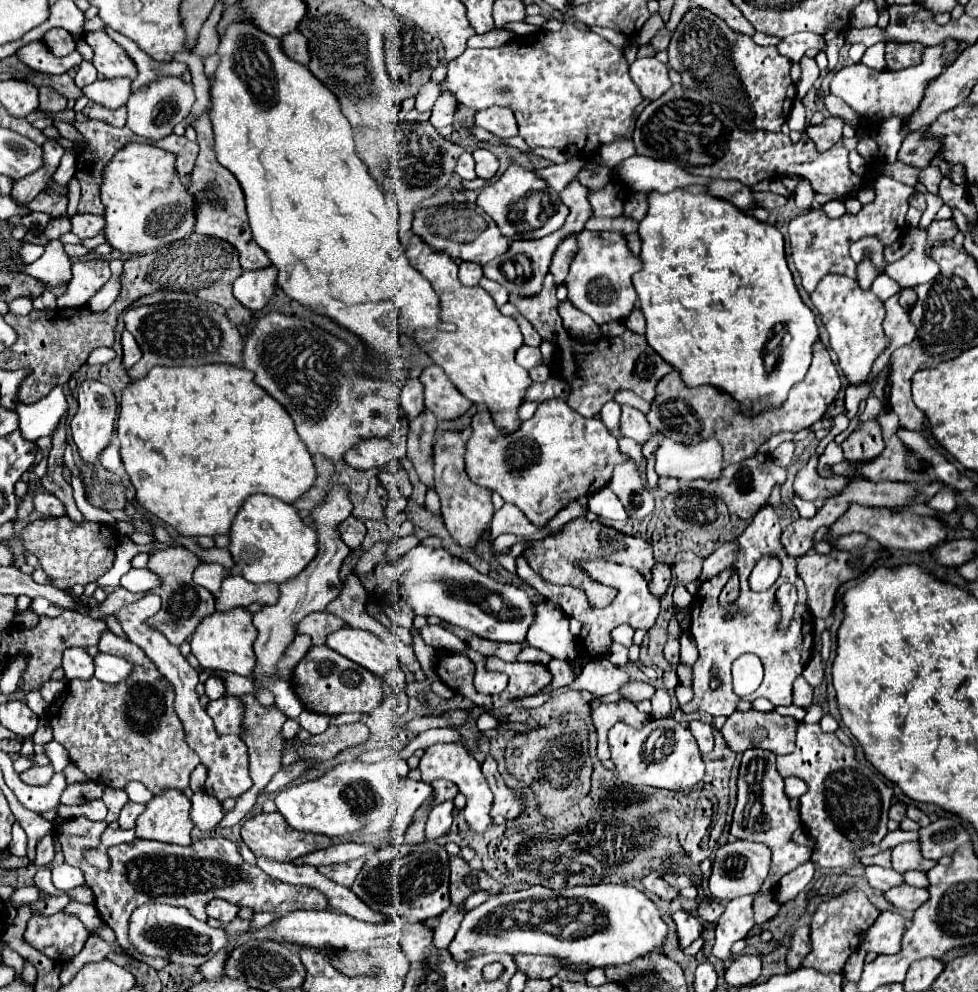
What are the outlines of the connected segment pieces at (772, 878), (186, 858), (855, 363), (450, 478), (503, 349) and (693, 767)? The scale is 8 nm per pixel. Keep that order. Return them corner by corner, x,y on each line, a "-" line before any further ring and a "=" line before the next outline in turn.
751,748
743,752
739,780
737,780
737,808
733,814
731,834
739,840
765,842
773,852
773,868
767,876
767,882
761,886
763,892
775,892
777,882
783,874
795,870
811,858
811,848
799,846
791,840
791,834
801,826
799,812
791,810
789,798
783,792
783,776
777,770
771,770
771,752
763,748
=
75,816
75,818
63,820
55,828
55,838
61,844
65,864
71,864
83,870
85,884
95,892
95,908
99,910
103,922
113,928
119,944
129,954
147,962
155,970
163,968
165,962
161,958
147,958
147,956
135,954
135,950
131,950
131,944
127,940
129,916
135,906
141,906
145,902
159,900
163,904
183,906
191,910
191,914
195,914
195,918
199,920
205,920
205,904
213,898
223,898
237,906
253,906
255,912
271,910
277,914
277,918
293,910
325,910
327,908
327,900
323,900
323,894
319,894
319,890
309,888
309,886
291,886
291,884
275,882
275,878
273,880
267,878
263,870
247,864
241,858
237,846
227,838
225,838
225,852
223,852
223,838
211,838
211,836
197,840
189,846
135,838
133,842
111,846
107,854
113,866
109,872
101,872
93,868
89,862
85,862
81,850
85,846
99,846
101,834
105,828
107,828
105,820
93,822
85,816
=
827,274
819,280
819,286
811,292
811,302
821,314
821,322
829,332
831,348
837,352
839,366
851,384
865,382
873,360
885,350
887,340
881,328
885,308
871,292
863,292
851,278
839,274
=
471,426
459,430
459,432
441,432
433,446
433,462
435,462
435,490
441,498
441,512
445,518
445,526
449,534
455,538
461,546
473,546
479,536
487,530
491,516
493,516
493,504
491,504
491,490
479,488
473,484
465,472
465,442
471,436
=
405,184
397,186
395,198
399,208
399,236
403,246
409,252
409,262
415,270
419,270
435,288
439,296
439,310
443,324
455,324
453,332
439,330
433,342
423,342
423,350
431,356
431,360
445,370
449,380
457,386
457,390
467,396
475,404
483,404
493,412
493,418
499,428
507,432
519,426
517,408
523,400
525,390
531,386
531,378
525,368
515,362
515,350
523,344
523,334
513,318
507,318
499,312
493,298
481,286
463,286
457,278
457,264
445,254
435,252
427,242
423,242
417,234
411,232
413,214
419,204
433,196
431,188
421,188
423,192
413,200
405,196
=
673,718
651,720
645,728
635,730
623,722
617,722
607,732
611,760
615,762
615,770
619,780
635,786
655,786
667,790
685,790
701,782
705,774
705,764
701,754
691,738
689,730
675,722

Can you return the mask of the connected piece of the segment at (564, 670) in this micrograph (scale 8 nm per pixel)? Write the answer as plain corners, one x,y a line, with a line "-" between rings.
551,658
551,662
549,662
549,670
551,670
551,674
553,674
553,680
551,680
551,684
543,690
543,692
549,692
549,690
555,690
555,688
559,688
559,686
567,686
567,684
571,684
573,682
573,670
569,668
569,664
567,662
563,662
563,660
555,660
555,658

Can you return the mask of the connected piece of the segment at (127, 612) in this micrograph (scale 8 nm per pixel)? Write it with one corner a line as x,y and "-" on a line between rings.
145,594
139,602
123,608
117,614
117,620
121,622
123,632
127,634
127,638
131,642
135,642
159,668
159,672
173,684
175,688
175,710
177,716
181,718
183,726
185,726
185,738
187,744
197,752
197,756
201,758
201,762
207,766
209,774
207,774
207,782
205,782
205,792
215,796
217,800
227,800
227,798
239,798
243,792
247,792
251,788
251,776
249,776
249,748
241,738
223,738
219,734
215,734
213,728
213,720
209,718
209,714
205,712
205,708
199,704
199,694
195,690
197,682
199,682
199,674
197,670
181,656
179,648
171,646
163,634
159,634
157,630
151,630
145,624
145,618
153,616
161,606
161,598
157,594

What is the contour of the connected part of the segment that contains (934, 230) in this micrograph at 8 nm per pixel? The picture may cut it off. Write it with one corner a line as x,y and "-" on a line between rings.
949,218
949,220
933,220
931,226
927,228
927,234
929,234
929,238
927,238
929,240
927,242
927,252
931,250
933,244
951,240
957,232
959,232
959,228
957,228
957,224
955,224
953,218

